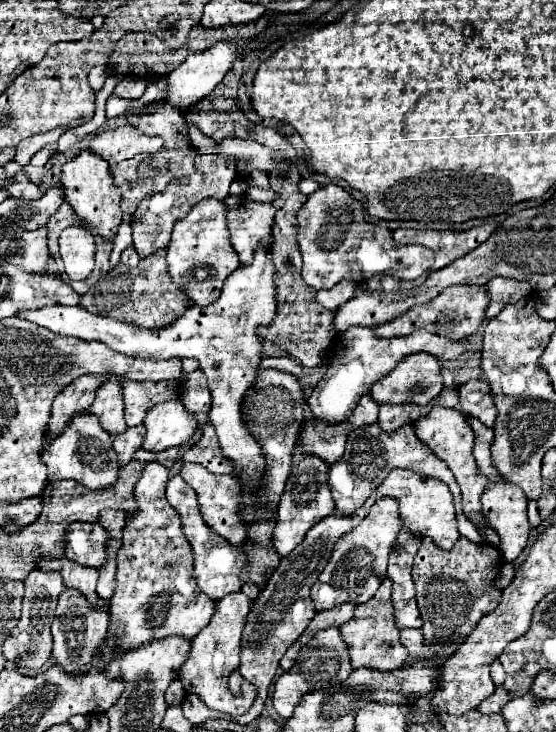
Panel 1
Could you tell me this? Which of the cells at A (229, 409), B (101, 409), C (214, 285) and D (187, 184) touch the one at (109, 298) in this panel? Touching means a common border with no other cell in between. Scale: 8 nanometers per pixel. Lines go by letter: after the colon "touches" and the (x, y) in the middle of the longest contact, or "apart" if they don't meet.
A: touches (129, 323)
B: apart
C: touches (173, 281)
D: touches (153, 253)

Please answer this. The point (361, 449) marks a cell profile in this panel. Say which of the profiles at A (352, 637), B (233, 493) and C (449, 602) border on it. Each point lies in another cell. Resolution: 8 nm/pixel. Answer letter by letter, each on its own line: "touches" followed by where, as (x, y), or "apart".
A: apart
B: apart
C: touches (471, 540)

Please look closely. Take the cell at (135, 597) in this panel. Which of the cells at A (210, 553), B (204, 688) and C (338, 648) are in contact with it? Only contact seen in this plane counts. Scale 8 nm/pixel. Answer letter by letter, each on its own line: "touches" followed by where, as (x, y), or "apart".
A: touches (189, 543)
B: touches (208, 624)
C: apart

